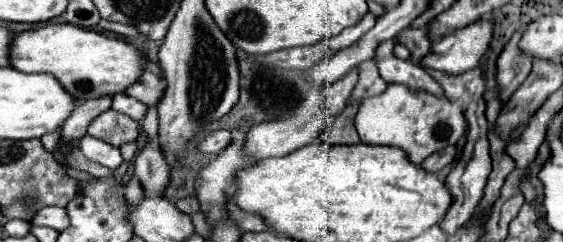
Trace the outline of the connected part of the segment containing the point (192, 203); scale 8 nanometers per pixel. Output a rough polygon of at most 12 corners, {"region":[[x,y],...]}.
{"region":[[185,197],[175,203],[179,211],[188,215],[200,210],[196,197]]}

